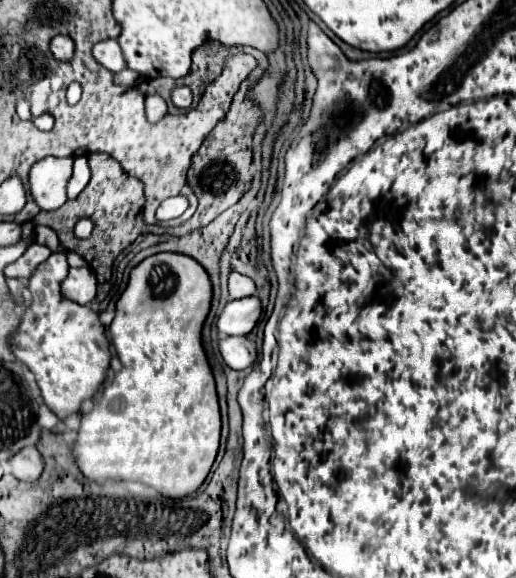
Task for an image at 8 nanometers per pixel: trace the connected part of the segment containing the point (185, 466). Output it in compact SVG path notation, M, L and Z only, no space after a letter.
M157 253L131 271L129 283L115 303L115 319L109 325L121 371L103 389L95 407L81 415L77 439L71 447L73 459L87 479L99 485L109 481L137 481L173 499L197 491L205 481L215 461L221 433L215 381L201 345L201 325L207 317L209 303L209 275L191 257Z

